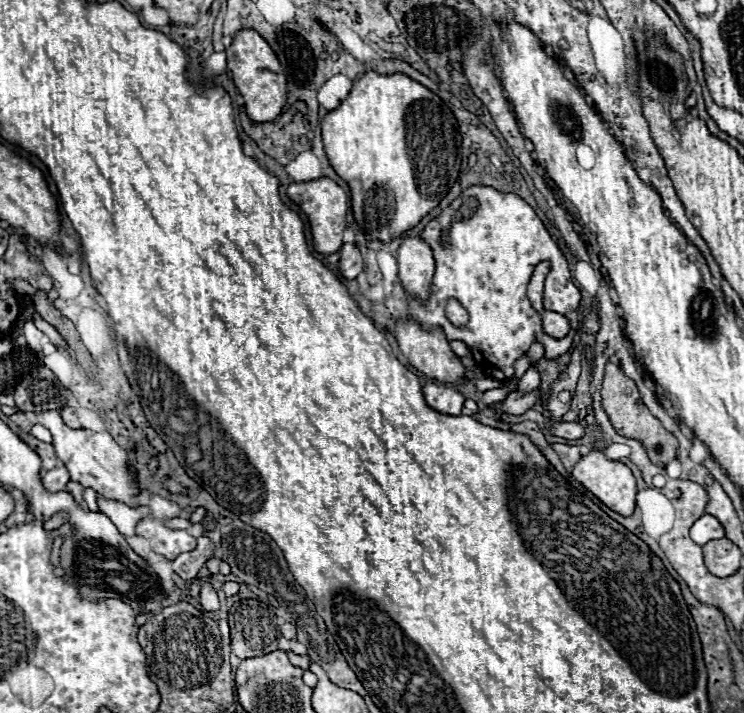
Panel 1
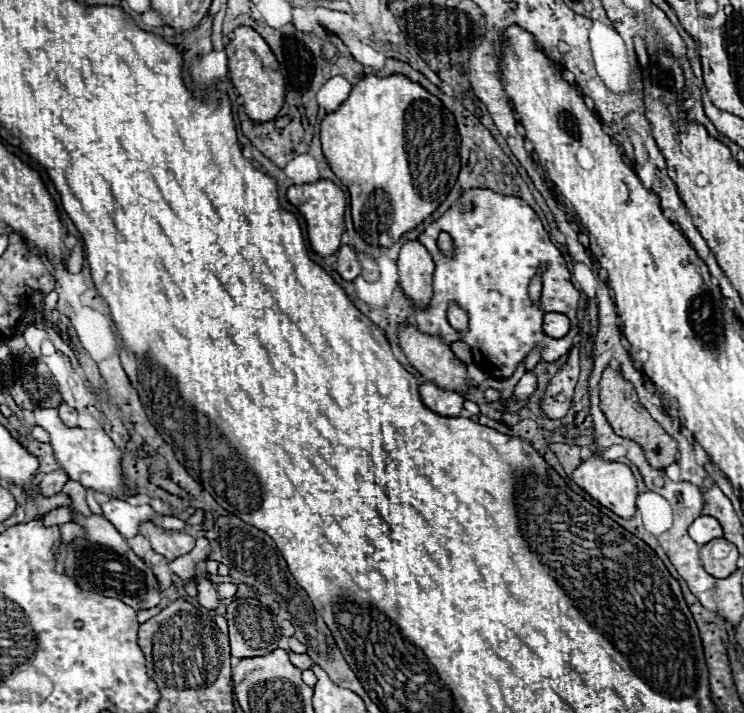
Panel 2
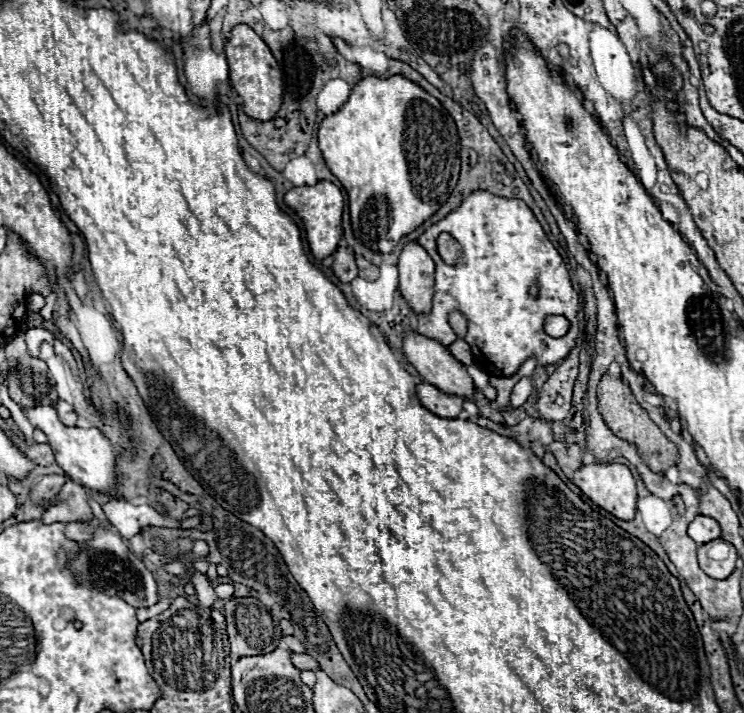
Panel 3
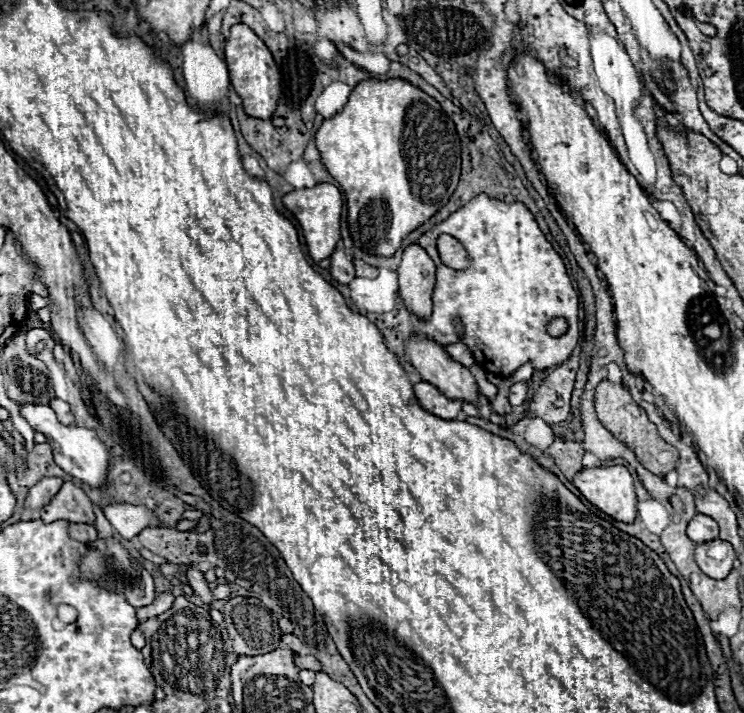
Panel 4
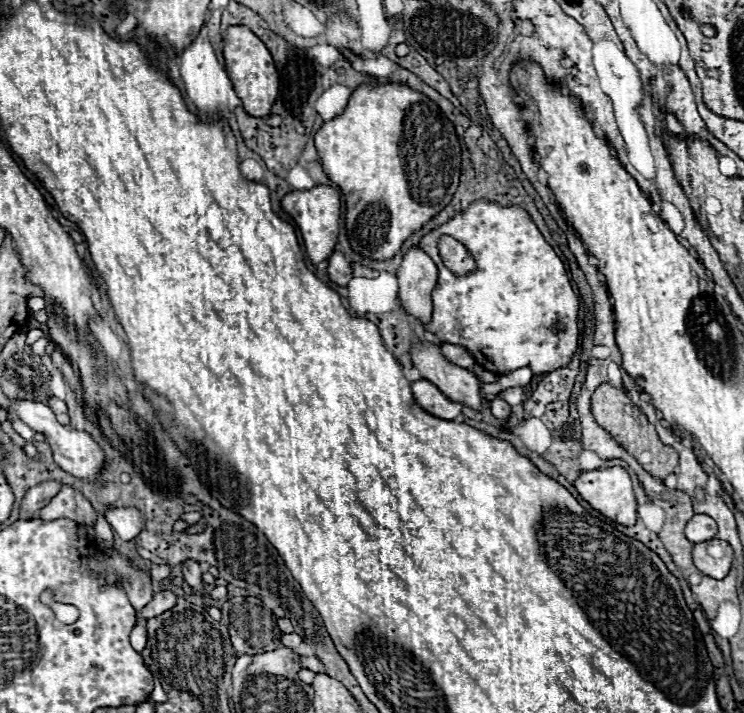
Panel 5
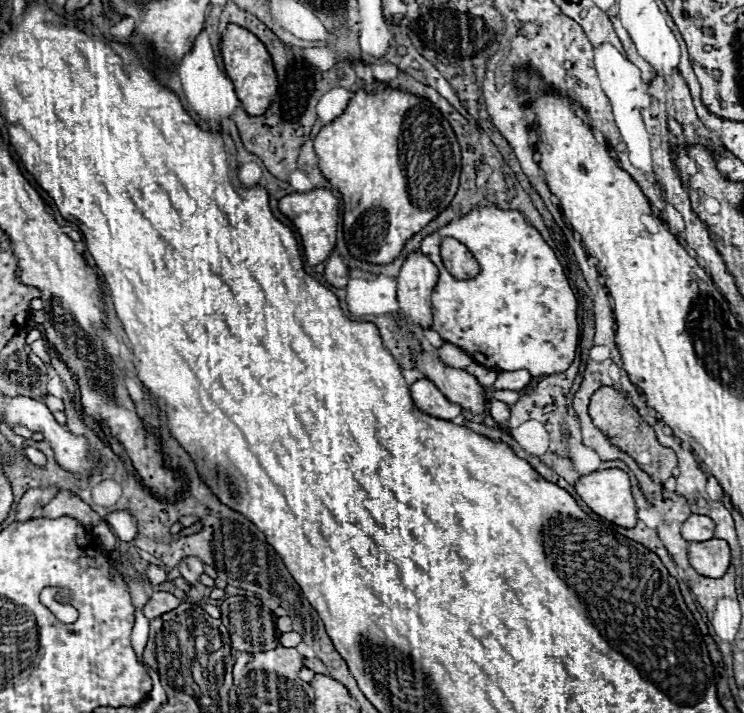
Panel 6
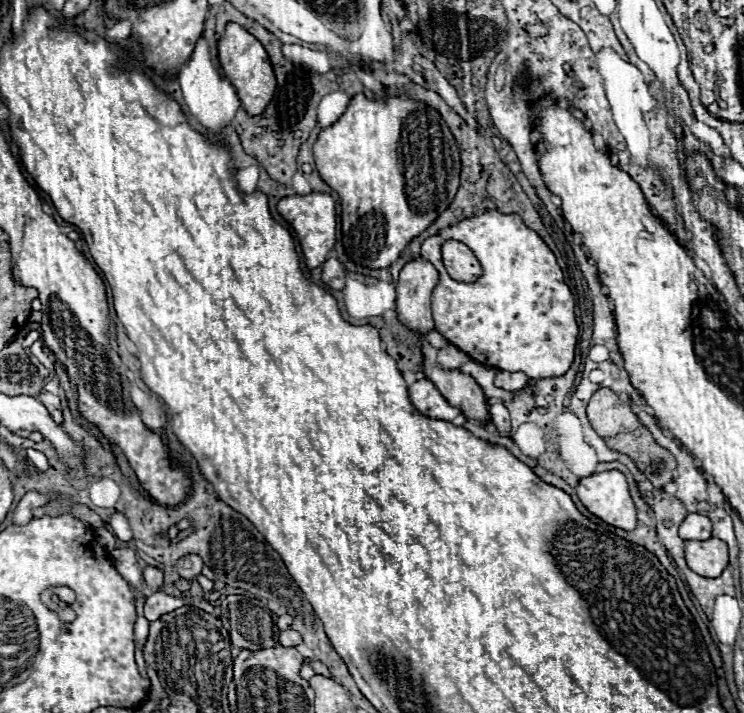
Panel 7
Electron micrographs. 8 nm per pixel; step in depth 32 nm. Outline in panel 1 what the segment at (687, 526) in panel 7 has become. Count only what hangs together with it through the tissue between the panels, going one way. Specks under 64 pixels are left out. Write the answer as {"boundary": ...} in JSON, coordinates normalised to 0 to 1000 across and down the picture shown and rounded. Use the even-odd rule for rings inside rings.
{"boundary":[[[946,721],[946,724],[938,727],[938,729],[933,732],[933,738],[927,741],[927,752],[930,752],[930,757],[933,757],[935,763],[946,766],[946,763],[952,763],[954,757],[968,757],[968,755],[973,755],[976,746],[973,746],[973,738],[970,738],[960,724]]]}

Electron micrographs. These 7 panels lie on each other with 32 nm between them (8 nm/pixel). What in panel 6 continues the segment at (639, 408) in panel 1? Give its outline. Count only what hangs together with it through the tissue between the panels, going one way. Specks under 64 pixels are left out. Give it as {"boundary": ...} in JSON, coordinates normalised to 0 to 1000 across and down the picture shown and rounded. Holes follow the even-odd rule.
{"boundary":[[[806,541],[796,558],[793,558],[793,586],[796,592],[815,609],[820,612],[823,623],[828,623],[831,628],[836,628],[839,634],[847,634],[847,640],[852,640],[852,645],[858,648],[858,654],[871,662],[876,668],[879,676],[892,679],[903,665],[906,656],[911,654],[911,642],[906,637],[903,628],[895,628],[884,620],[876,597],[871,597],[866,592],[866,586],[858,581],[858,575],[849,569],[849,564],[844,558],[836,555],[836,550],[825,547],[823,541]]]}

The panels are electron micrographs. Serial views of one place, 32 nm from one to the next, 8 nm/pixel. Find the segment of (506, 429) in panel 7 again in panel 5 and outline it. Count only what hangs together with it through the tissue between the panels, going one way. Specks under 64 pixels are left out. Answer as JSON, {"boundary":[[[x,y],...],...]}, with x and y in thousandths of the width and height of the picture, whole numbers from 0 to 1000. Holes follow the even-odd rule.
{"boundary":[[[669,555],[667,564],[659,564],[659,572],[661,572],[661,581],[664,581],[667,586],[680,589],[680,586],[685,583],[685,567],[683,567],[675,555]]]}

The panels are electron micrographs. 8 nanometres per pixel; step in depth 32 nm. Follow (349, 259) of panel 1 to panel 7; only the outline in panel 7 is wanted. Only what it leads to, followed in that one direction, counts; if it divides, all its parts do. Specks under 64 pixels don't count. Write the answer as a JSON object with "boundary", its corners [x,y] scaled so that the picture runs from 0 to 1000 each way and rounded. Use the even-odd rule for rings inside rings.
{"boundary":[[[441,362],[433,373],[433,393],[446,407],[460,407],[465,398],[465,379],[454,362]]]}

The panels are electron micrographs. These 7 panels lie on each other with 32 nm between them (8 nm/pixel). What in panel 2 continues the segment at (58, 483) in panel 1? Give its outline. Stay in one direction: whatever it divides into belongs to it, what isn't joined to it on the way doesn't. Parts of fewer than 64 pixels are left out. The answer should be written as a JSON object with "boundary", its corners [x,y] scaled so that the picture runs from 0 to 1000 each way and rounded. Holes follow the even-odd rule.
{"boundary":[[[81,656],[81,659],[73,659],[73,662],[65,662],[59,668],[54,668],[54,690],[62,693],[62,696],[70,696],[75,690],[83,687],[83,682],[91,676],[91,665]]]}

